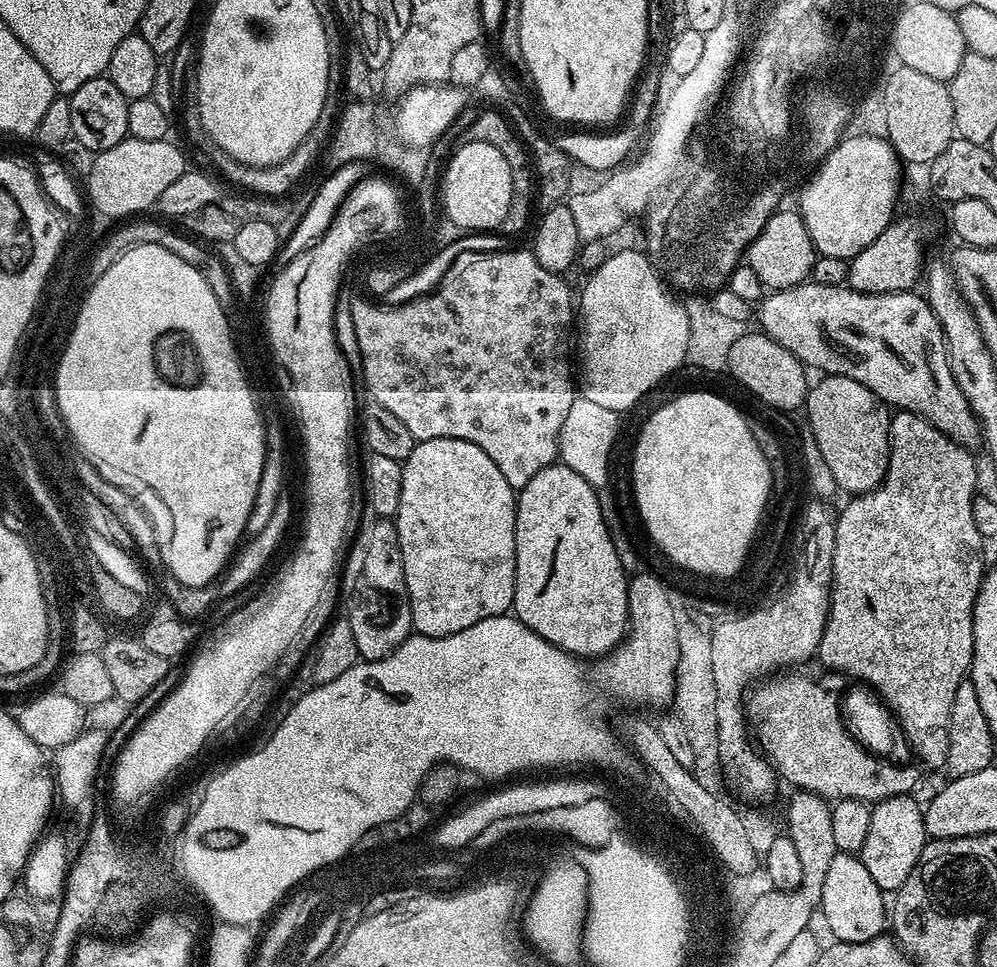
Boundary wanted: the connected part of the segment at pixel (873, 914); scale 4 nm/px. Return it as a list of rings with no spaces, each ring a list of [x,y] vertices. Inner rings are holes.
[[[837,854],[830,862],[830,870],[826,873],[826,883],[822,886],[819,911],[822,916],[824,912],[824,920],[828,923],[829,930],[836,935],[833,937],[841,944],[870,942],[876,936],[881,935],[886,928],[885,893],[881,892],[878,882],[874,882],[874,878],[870,878],[870,870],[866,870],[866,866],[856,854]]]

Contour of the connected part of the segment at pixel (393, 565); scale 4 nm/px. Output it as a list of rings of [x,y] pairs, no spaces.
[[[372,516],[367,519],[361,522],[357,532],[355,529],[342,564],[342,616],[350,622],[350,630],[354,630],[354,642],[358,646],[360,660],[364,662],[386,658],[414,632],[412,607],[402,566],[401,533],[387,516]]]

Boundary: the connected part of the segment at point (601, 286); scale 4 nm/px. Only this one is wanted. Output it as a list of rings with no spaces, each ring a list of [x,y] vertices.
[[[627,246],[621,247],[614,258],[606,258],[598,270],[594,270],[587,277],[584,289],[578,292],[578,384],[582,394],[590,398],[596,405],[606,406],[607,409],[624,414],[627,408],[632,408],[659,380],[664,380],[680,363],[684,364],[687,357],[687,342],[690,341],[690,316],[685,308],[685,301],[676,297],[677,293],[666,283],[657,265],[643,251],[635,252]]]

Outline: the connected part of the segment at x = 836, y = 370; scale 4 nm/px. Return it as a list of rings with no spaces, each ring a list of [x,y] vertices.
[[[805,282],[795,284],[792,288],[769,291],[759,301],[758,308],[759,331],[774,342],[786,346],[786,350],[799,358],[805,369],[817,368],[817,373],[820,374],[845,376],[862,382],[862,386],[869,388],[885,405],[902,412],[913,412],[933,424],[939,432],[949,436],[954,443],[962,444],[969,450],[975,449],[975,444],[981,443],[980,421],[970,410],[966,394],[958,390],[958,382],[947,359],[942,355],[942,326],[923,295],[915,291],[866,294],[843,284],[822,286]]]

